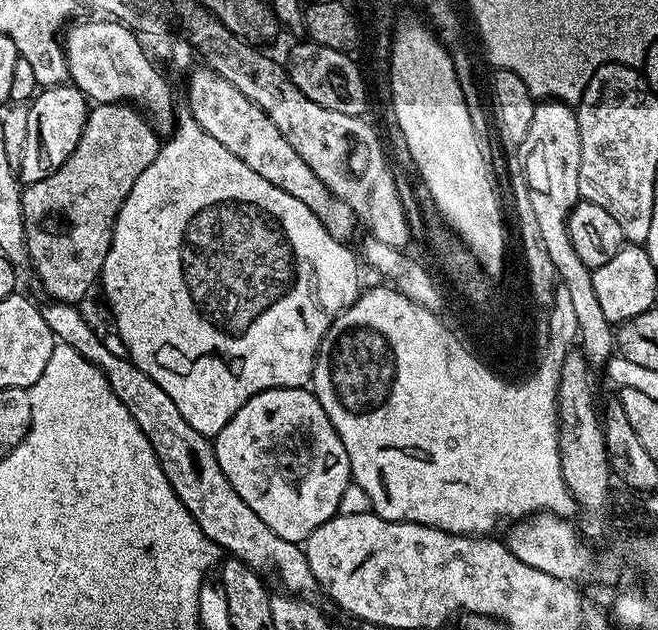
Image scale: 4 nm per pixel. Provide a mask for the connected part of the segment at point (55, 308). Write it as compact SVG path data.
M48 302L42 308L46 326L50 326L57 341L66 346L74 346L78 354L82 354L104 372L126 410L130 410L134 422L138 422L142 434L146 434L174 494L178 494L186 510L190 510L194 522L198 522L206 538L213 540L229 557L241 560L261 573L273 572L288 587L285 589L289 593L308 594L311 588L315 589L316 578L303 547L294 542L286 542L286 538L278 538L278 534L274 534L274 530L270 530L270 526L266 526L266 522L262 522L262 518L258 518L258 514L254 514L254 510L250 510L250 506L242 502L238 490L230 486L226 474L222 474L222 466L218 466L213 441L198 434L198 430L194 430L194 426L190 426L190 422L186 422L182 414L178 414L178 406L174 406L170 394L166 394L166 390L162 390L162 386L158 386L154 378L147 376L137 364L123 355L115 356L96 337L95 330L88 325L87 318L80 310L75 304L59 302Z

